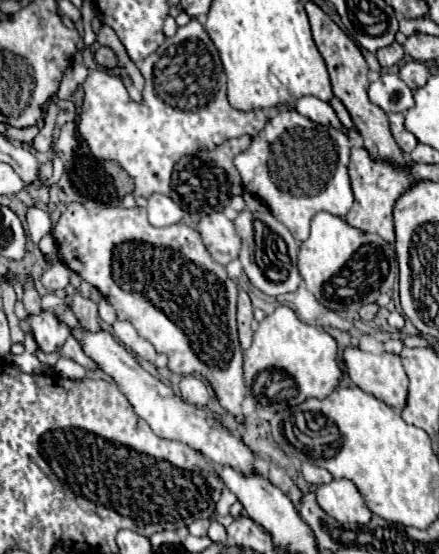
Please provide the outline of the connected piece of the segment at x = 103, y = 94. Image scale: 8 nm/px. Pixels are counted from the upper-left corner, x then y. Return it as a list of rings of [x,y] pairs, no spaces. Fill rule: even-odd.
[[[196,19],[178,27],[174,37],[166,39],[158,51],[138,63],[138,69],[146,79],[140,103],[128,97],[118,77],[98,69],[90,71],[82,83],[86,95],[76,123],[80,139],[96,159],[118,161],[134,179],[134,197],[148,199],[154,193],[168,195],[170,175],[178,159],[214,149],[226,139],[240,135],[254,137],[268,121],[262,109],[256,113],[230,107],[220,55]]]

